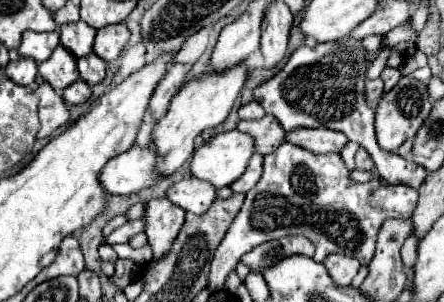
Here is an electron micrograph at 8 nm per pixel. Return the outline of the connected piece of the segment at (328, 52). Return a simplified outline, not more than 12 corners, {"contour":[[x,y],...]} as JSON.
{"contour":[[347,37],[301,45],[253,99],[285,131],[327,127],[379,177],[419,189],[427,171],[377,145],[367,59]]}

